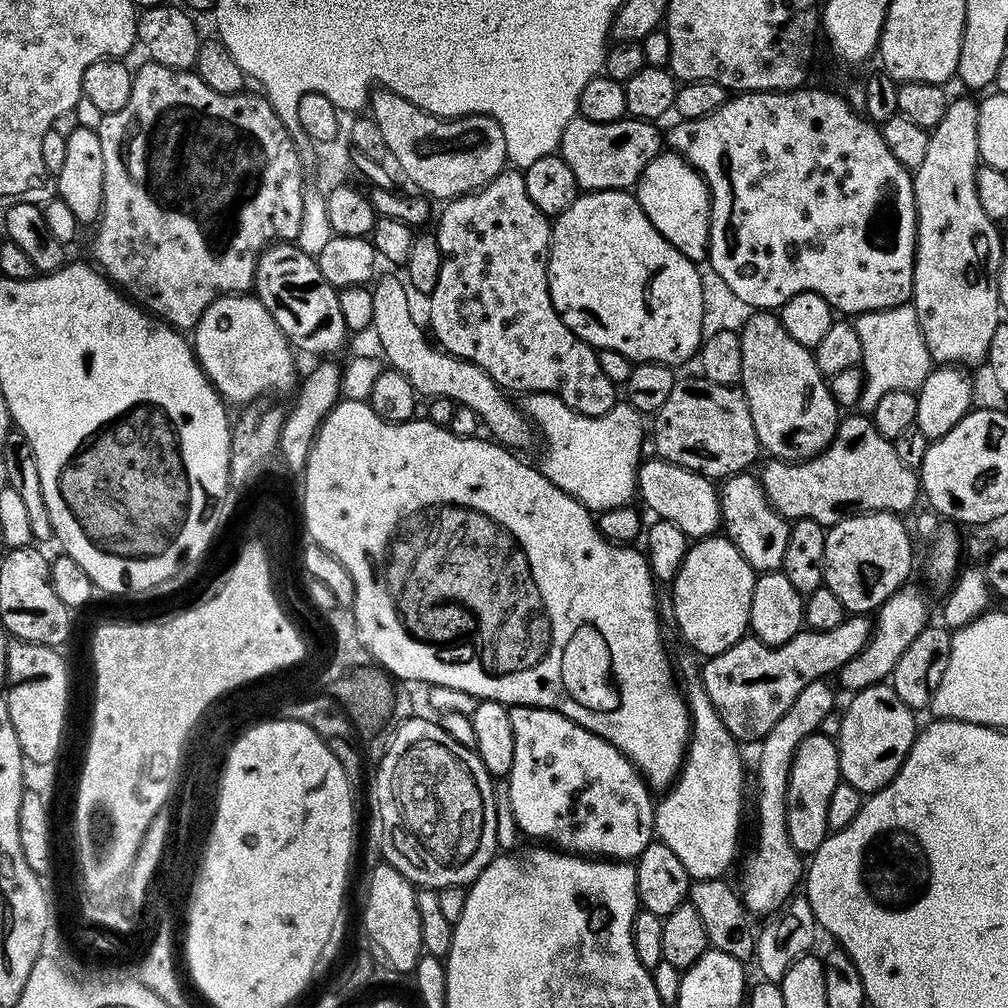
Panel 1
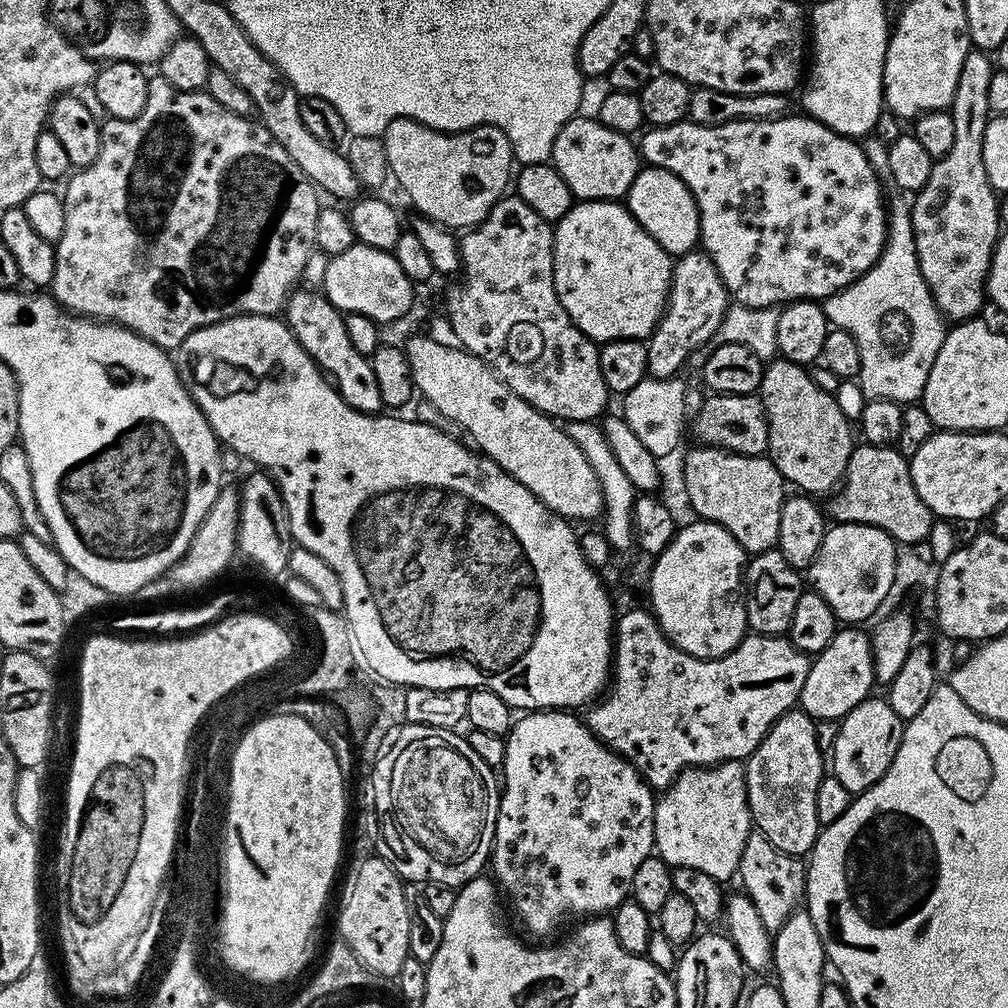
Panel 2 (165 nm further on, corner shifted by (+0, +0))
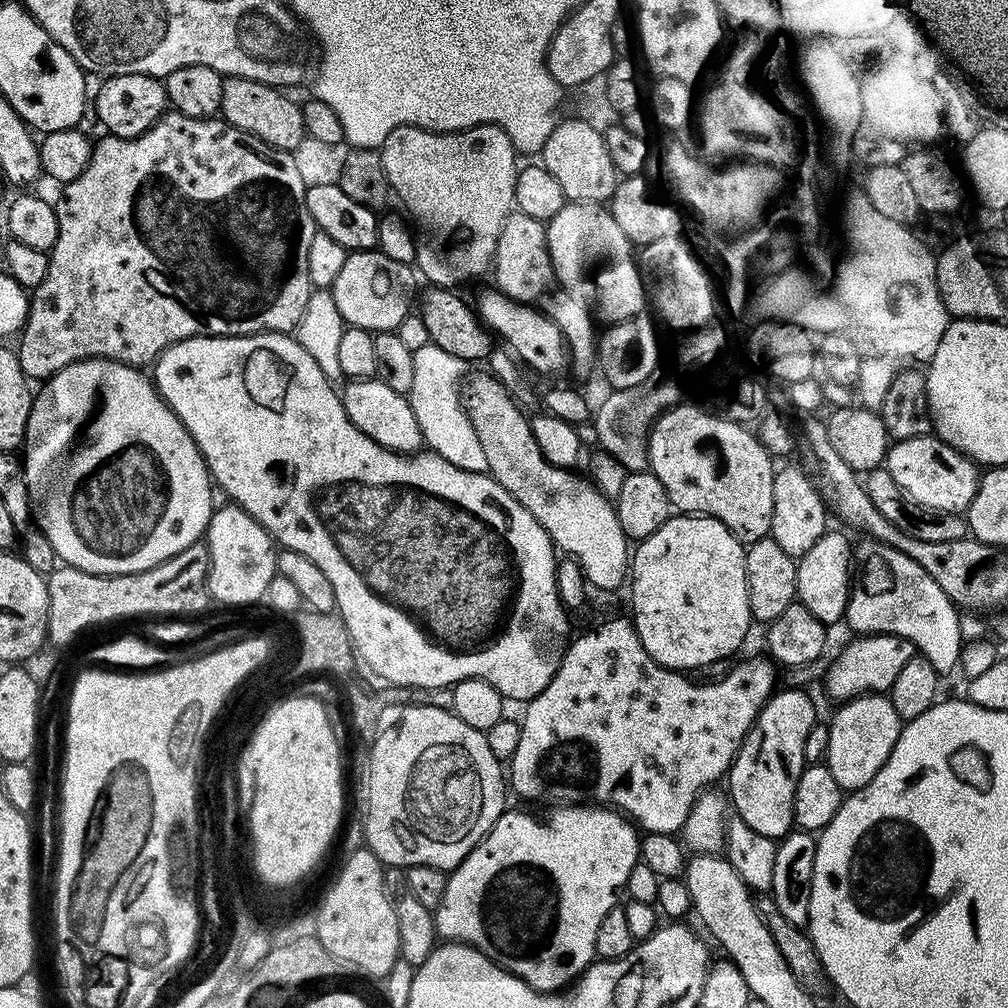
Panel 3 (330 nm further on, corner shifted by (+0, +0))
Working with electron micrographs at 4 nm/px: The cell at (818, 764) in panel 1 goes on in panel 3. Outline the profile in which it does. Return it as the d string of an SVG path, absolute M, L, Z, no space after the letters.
M777 690L762 706L726 773L731 807L736 807L735 815L750 830L758 830L774 841L793 831L794 790L806 767L806 738L817 723L816 708L804 692Z

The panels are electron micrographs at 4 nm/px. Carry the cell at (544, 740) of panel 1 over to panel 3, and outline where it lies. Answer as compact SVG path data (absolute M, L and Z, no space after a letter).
M587 803L556 806L545 820L539 820L528 812L512 812L506 810L494 822L494 826L470 850L470 854L458 865L451 869L446 882L446 894L442 902L434 910L436 917L437 937L448 942L471 944L482 954L489 956L500 968L505 968L519 980L525 980L536 992L559 992L567 989L573 982L579 980L580 975L588 969L588 965L597 959L596 943L598 942L598 926L610 910L617 907L616 900L628 887L630 870L640 863L641 833L627 816L608 806L589 806Z

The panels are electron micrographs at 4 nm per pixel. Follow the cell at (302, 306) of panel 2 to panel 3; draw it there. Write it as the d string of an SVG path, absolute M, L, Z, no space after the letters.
M379 378L370 380L348 380L342 388L342 399L348 420L362 430L376 444L381 444L389 452L412 454L421 447L422 439L414 412L403 392L390 390Z

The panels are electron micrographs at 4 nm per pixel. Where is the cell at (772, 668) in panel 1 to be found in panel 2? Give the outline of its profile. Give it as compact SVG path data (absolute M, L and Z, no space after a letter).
M647 607L632 608L629 612L619 613L618 619L614 624L614 659L610 669L610 687L606 694L601 695L587 709L586 723L592 733L601 740L603 744L608 745L613 752L629 760L635 766L640 777L653 788L653 790L665 790L671 787L680 772L687 768L709 768L712 765L726 763L728 760L747 761L748 757L754 754L756 747L766 738L766 734L772 729L772 724L780 716L793 711L797 707L802 686L806 682L810 656L807 652L799 652L791 640L784 636L761 636L759 634L745 635L739 646L733 652L728 652L716 660L703 660L697 656L686 654L678 646L674 646L668 637L664 635L659 624L656 622L655 615Z

